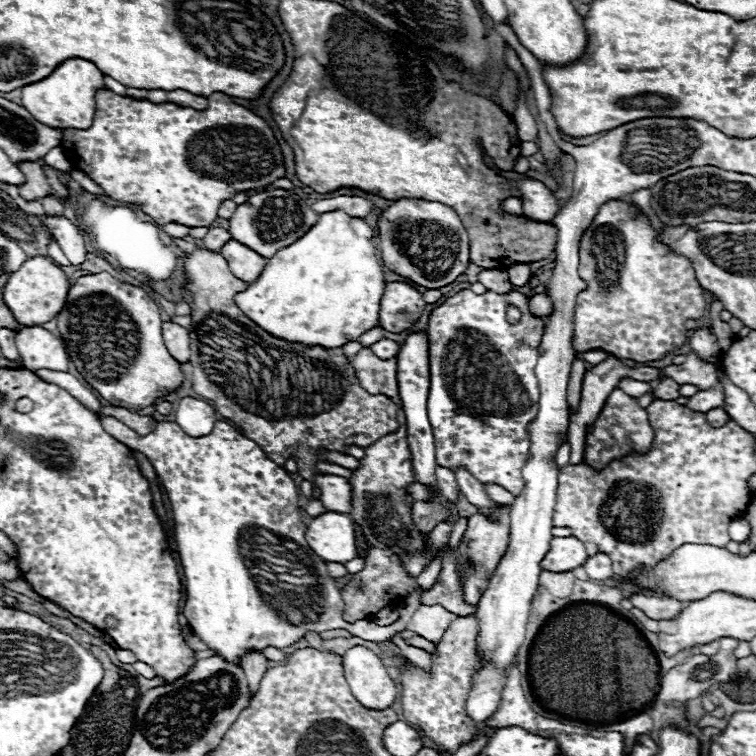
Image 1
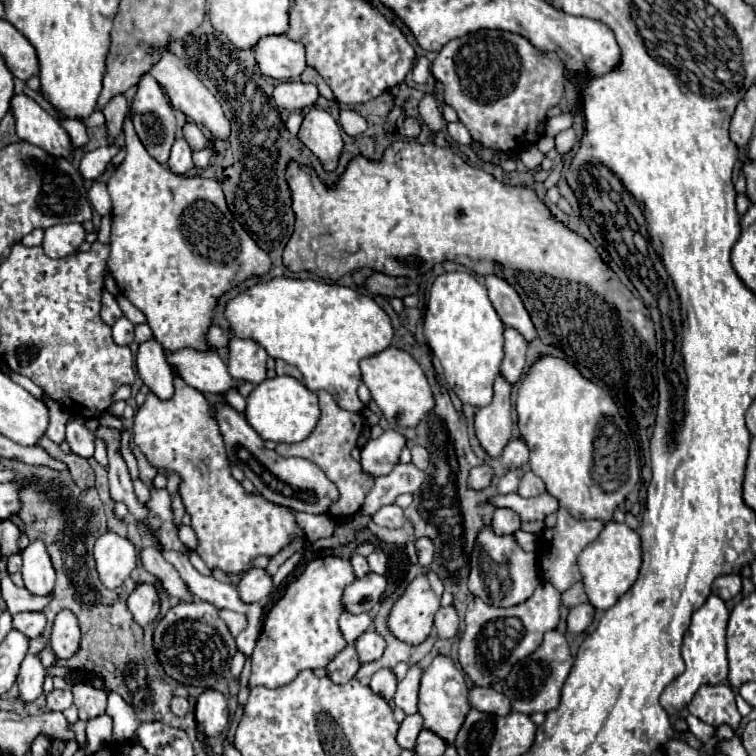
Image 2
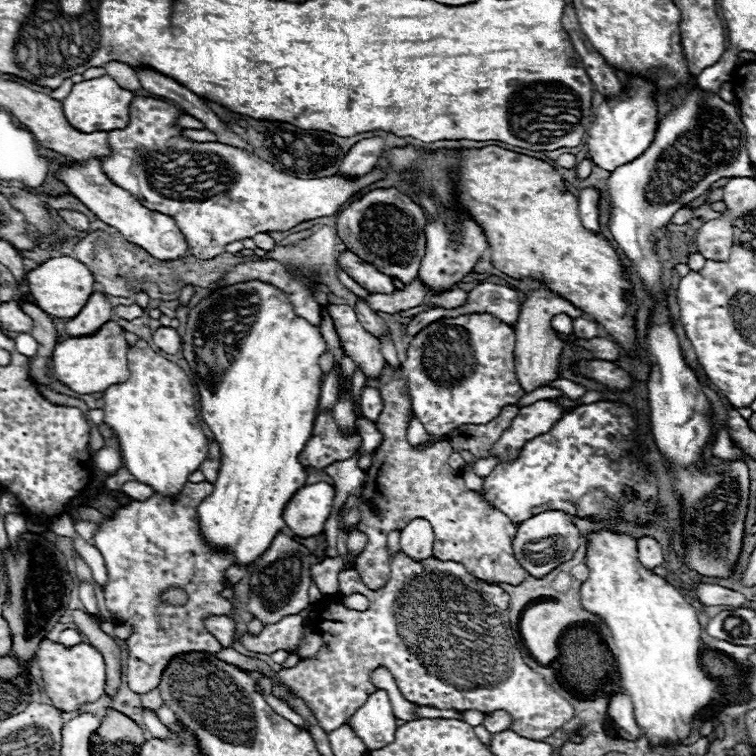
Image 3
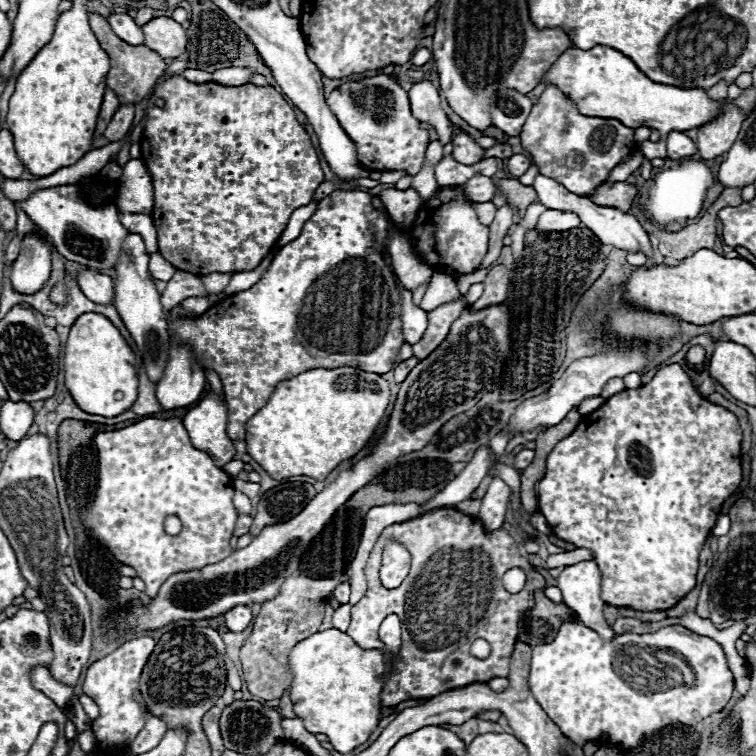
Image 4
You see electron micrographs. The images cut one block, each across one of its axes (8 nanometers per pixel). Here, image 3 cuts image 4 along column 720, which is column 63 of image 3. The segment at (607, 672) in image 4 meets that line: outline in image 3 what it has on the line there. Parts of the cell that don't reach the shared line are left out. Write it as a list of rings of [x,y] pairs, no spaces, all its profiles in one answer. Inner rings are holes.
[[[42,640],[38,650],[36,650],[36,658],[38,658],[38,664],[42,668],[44,690],[52,698],[52,704],[58,706],[60,710],[72,712],[80,704],[96,702],[104,694],[106,666],[104,666],[102,654],[94,646],[82,642],[78,646],[64,648],[62,644],[56,644],[56,642],[50,642],[50,640]]]

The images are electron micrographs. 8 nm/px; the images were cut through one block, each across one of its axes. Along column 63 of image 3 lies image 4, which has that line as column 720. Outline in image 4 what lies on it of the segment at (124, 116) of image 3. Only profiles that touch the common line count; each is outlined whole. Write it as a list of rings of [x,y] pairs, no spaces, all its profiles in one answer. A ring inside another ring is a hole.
[[[594,46],[590,50],[564,50],[558,60],[544,72],[540,82],[546,86],[556,86],[564,96],[572,98],[578,112],[584,116],[616,118],[628,128],[656,128],[664,136],[672,130],[686,132],[710,122],[726,102],[710,100],[706,90],[700,88],[686,90],[652,82],[636,68],[636,64],[628,56],[608,46]]]

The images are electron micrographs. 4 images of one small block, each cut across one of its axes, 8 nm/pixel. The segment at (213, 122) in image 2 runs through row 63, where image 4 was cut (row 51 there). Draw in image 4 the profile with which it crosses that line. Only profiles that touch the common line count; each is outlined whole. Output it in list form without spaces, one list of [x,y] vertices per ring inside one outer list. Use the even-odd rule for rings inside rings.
[[[158,16],[142,26],[144,46],[156,50],[162,58],[178,58],[186,50],[186,34],[184,28],[172,18]]]

